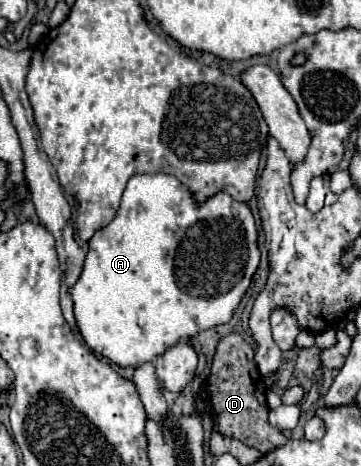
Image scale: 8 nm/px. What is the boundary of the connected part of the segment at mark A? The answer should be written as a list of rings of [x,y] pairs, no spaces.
[[[170,174],[132,176],[116,218],[98,230],[88,246],[82,276],[70,290],[76,326],[92,354],[104,356],[120,368],[146,364],[180,338],[192,338],[202,330],[230,322],[260,264],[258,234],[250,208],[230,200],[224,192],[196,208],[192,194]]]

